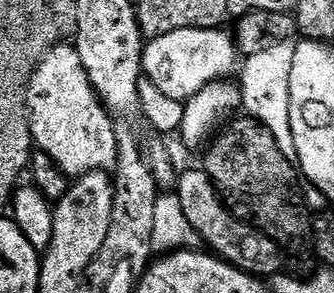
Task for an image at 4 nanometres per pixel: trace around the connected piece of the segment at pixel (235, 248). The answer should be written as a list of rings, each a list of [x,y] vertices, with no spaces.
[[[206,170],[187,171],[184,175],[182,172],[177,179],[177,193],[181,197],[181,209],[185,209],[185,217],[189,217],[189,223],[193,229],[197,229],[200,240],[208,243],[206,246],[219,258],[260,277],[274,277],[284,270],[283,250],[265,233],[247,226],[228,211]]]

